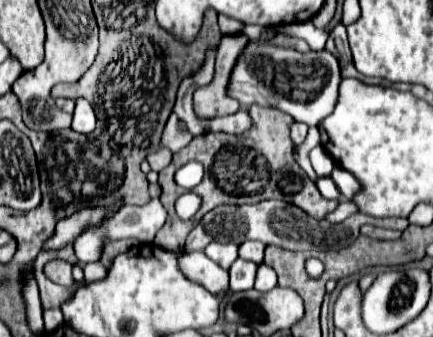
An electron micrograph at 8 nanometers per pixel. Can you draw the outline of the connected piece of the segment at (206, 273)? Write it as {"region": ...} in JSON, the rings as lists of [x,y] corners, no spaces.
{"region":[[[183,252],[179,256],[179,270],[183,270],[183,274],[189,280],[195,280],[195,282],[203,284],[213,294],[229,288],[227,270],[219,268],[203,252]]]}

